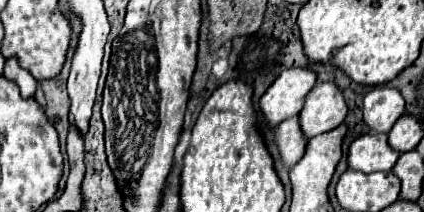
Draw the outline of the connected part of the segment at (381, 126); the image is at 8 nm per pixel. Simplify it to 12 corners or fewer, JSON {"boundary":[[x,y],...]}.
{"boundary":[[373,87],[363,99],[363,121],[389,133],[405,113],[397,89]]}

